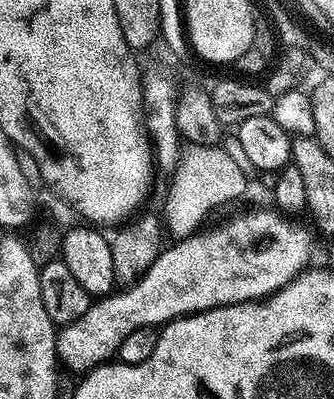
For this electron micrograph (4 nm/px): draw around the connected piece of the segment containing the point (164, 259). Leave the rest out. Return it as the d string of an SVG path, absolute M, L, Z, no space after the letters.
M274 208L251 210L248 214L239 214L236 218L229 219L224 226L215 226L212 230L200 229L171 244L175 246L168 245L160 249L155 263L137 279L135 285L92 301L89 312L85 312L81 320L73 320L73 324L62 327L56 333L55 353L58 361L62 365L64 362L69 369L76 370L76 375L82 376L95 367L112 361L118 355L121 340L125 340L129 332L137 332L137 328L159 328L172 322L174 318L182 318L184 314L199 314L218 306L254 302L276 294L309 266L307 257L311 254L311 238L301 227L294 226L291 222L294 221Z

